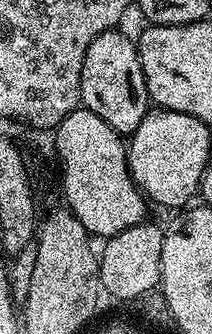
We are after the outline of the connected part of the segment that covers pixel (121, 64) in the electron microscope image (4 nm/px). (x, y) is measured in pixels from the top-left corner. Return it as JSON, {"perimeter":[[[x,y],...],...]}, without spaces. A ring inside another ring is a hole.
{"perimeter":[[[121,29],[104,31],[95,37],[95,41],[91,41],[87,57],[83,57],[81,103],[123,137],[132,135],[139,121],[143,121],[150,111],[151,100],[137,56],[137,44],[132,38],[128,39]]]}

